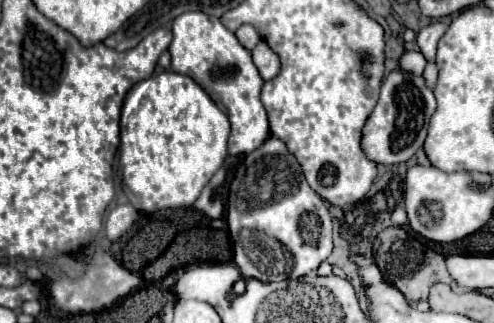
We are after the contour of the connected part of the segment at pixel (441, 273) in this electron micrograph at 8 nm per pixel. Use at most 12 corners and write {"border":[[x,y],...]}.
{"border":[[402,227],[378,233],[372,253],[410,303],[452,281],[444,257]]}

